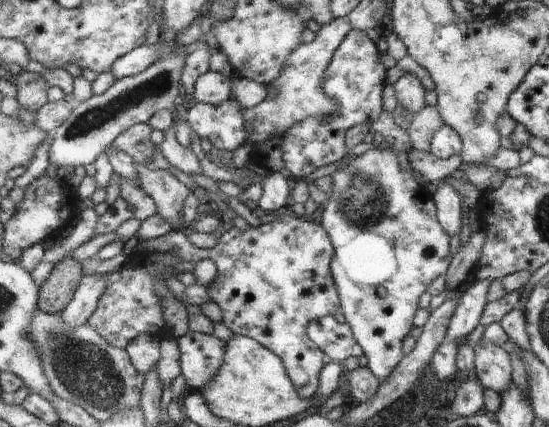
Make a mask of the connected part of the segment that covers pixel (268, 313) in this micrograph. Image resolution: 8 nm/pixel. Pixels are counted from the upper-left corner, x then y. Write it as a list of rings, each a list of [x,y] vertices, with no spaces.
[[[279,213],[275,221],[258,228],[241,231],[231,227],[213,248],[195,247],[184,231],[177,230],[147,241],[131,237],[121,253],[127,257],[135,253],[173,253],[195,264],[203,259],[213,261],[217,276],[208,288],[211,299],[223,309],[222,323],[234,334],[251,336],[280,356],[295,391],[303,399],[317,394],[326,353],[309,337],[309,325],[316,319],[334,317],[342,309],[332,274],[336,251],[322,224]]]

